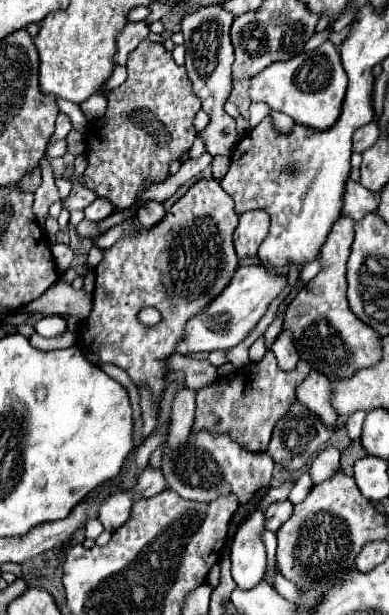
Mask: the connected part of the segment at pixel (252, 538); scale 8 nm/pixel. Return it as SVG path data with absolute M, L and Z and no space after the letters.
M254 511L250 519L246 519L236 537L234 537L234 543L232 543L232 577L236 581L236 585L240 589L250 589L254 585L258 585L262 579L264 579L264 573L266 573L266 549L264 549L264 543L260 539L260 533L264 529L264 513L262 511Z

